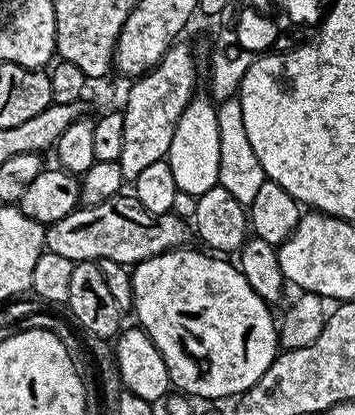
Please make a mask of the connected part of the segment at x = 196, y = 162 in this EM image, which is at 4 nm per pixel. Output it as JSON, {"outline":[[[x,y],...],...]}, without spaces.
{"outline":[[[194,97],[186,105],[174,129],[174,141],[170,141],[166,162],[170,165],[170,173],[174,173],[176,190],[181,196],[201,195],[220,182],[220,138],[216,108],[217,104],[211,98]]]}

